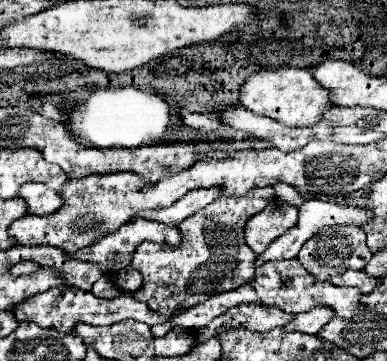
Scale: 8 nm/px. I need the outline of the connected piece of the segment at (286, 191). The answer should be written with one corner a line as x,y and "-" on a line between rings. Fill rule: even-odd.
277,184
277,186
275,186
275,192
277,192
277,196
279,196
281,200
285,200
285,202
289,202
289,204
293,204
293,206
301,206
301,204
303,204
303,196
295,194
295,188
293,188
293,186

